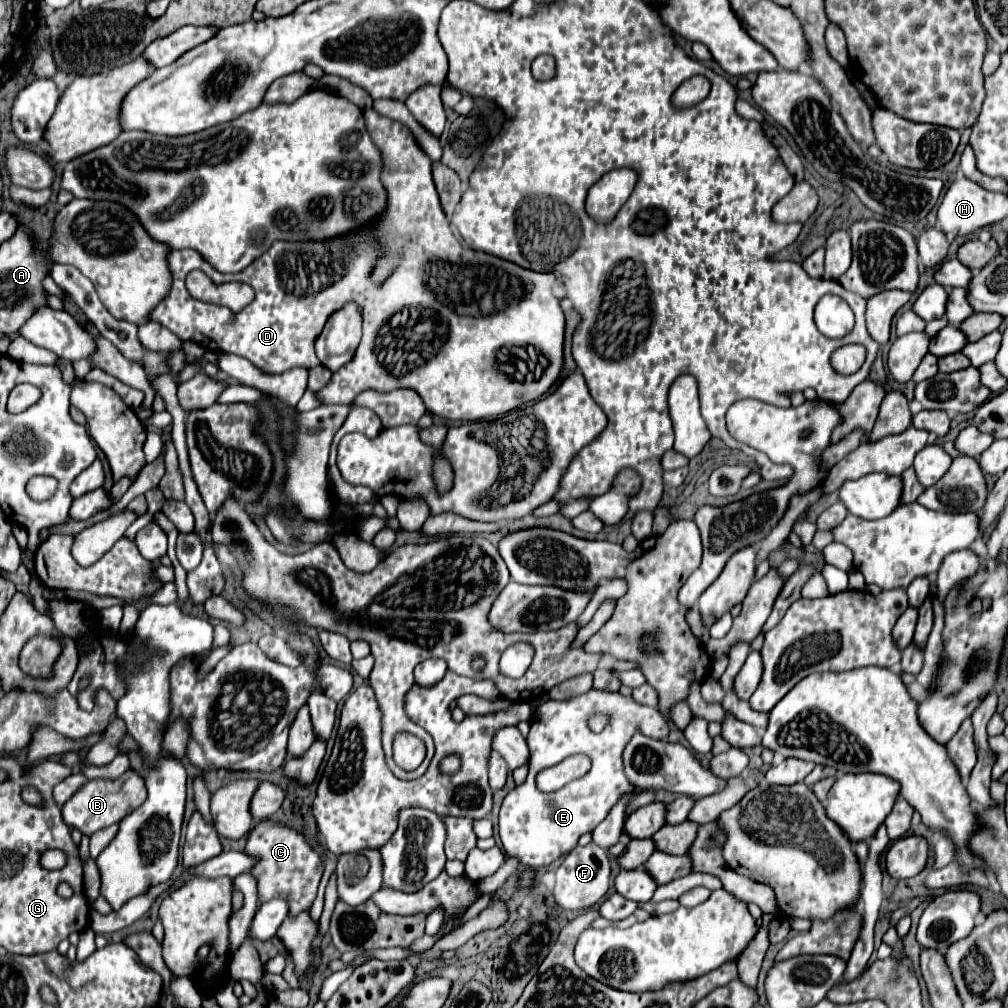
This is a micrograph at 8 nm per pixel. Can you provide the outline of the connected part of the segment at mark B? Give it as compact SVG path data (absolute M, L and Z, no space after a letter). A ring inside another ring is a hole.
M128 770L124 776L120 776L114 782L104 782L104 780L88 780L64 806L62 806L62 816L64 822L70 828L80 830L86 836L92 836L94 832L118 824L124 816L128 816L130 812L134 812L144 800L146 800L148 792L144 786L144 780L134 772Z

